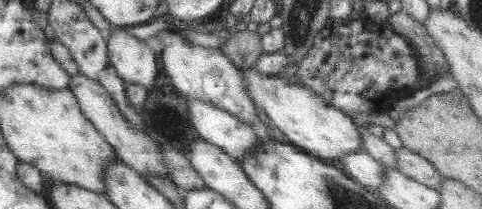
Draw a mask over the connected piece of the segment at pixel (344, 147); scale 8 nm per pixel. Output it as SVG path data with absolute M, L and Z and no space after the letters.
M254 67L243 70L243 73L253 104L270 118L272 129L279 131L293 145L307 149L307 153L311 153L313 157L329 159L329 161L341 160L341 157L362 148L361 136L352 117L328 104L311 89L303 88L298 83L290 83L288 79L280 79L276 77L277 75L262 75Z

